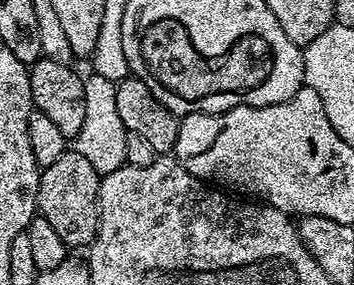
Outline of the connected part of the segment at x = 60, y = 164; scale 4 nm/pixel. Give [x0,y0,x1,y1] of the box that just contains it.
[37,151,100,250]

